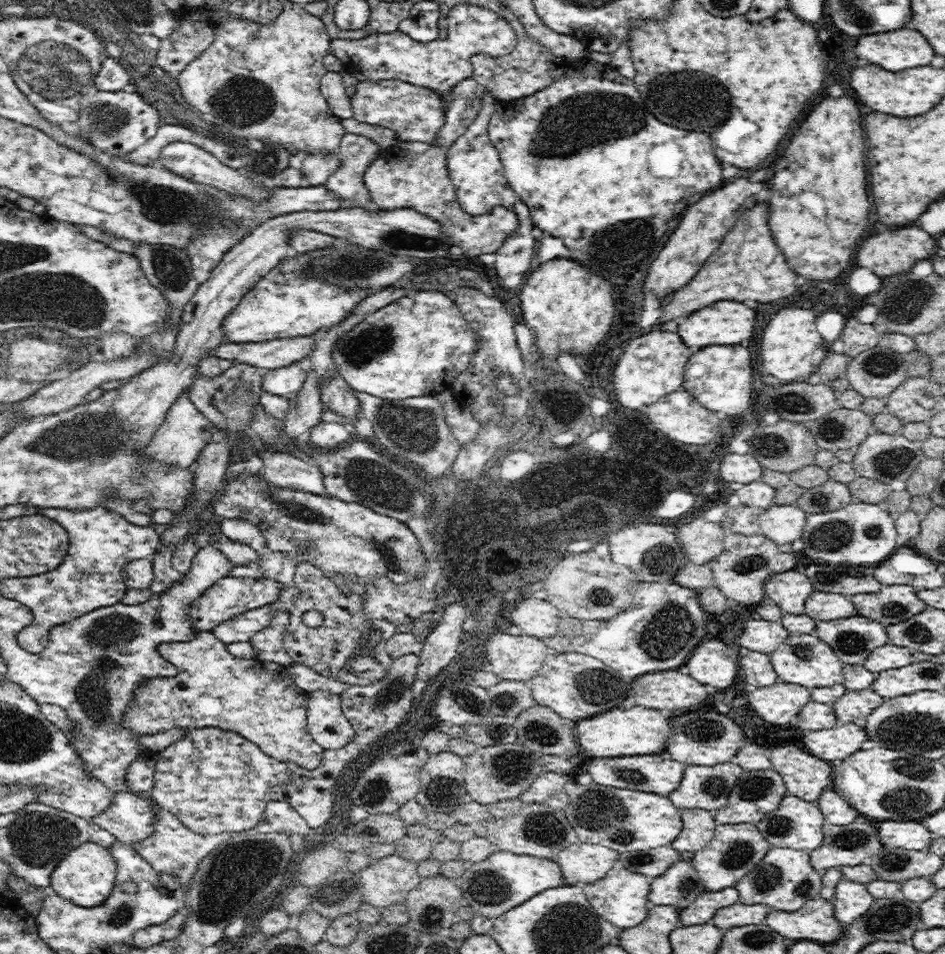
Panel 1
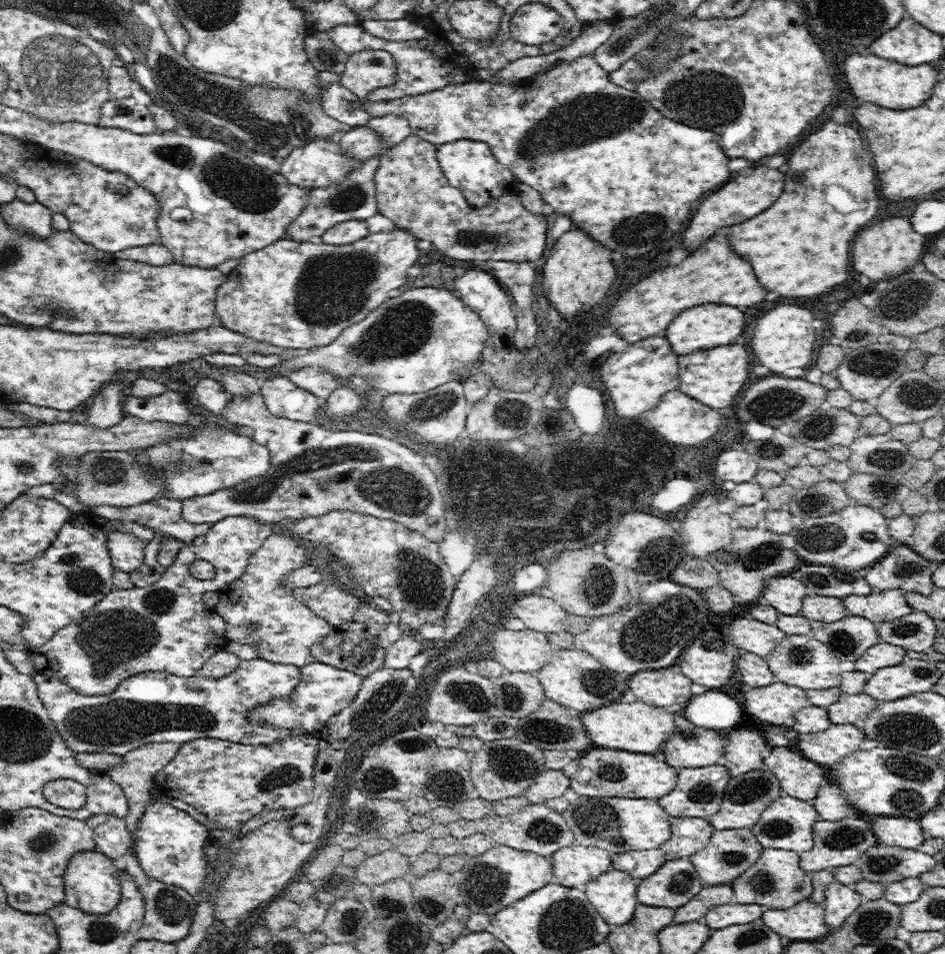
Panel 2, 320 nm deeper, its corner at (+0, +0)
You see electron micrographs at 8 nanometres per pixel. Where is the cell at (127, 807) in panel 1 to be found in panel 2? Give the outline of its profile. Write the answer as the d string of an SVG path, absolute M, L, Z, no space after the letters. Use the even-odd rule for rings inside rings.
M157 795L146 806L135 833L134 848L138 863L148 877L182 888L195 898L203 890L206 874L211 870L203 850L211 838L209 829L184 810L157 800Z

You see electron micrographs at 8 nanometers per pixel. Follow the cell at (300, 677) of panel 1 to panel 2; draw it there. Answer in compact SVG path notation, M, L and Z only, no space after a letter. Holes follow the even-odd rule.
M314 661L301 669L301 679L294 692L286 698L271 700L251 710L252 724L273 724L282 728L302 728L303 732L317 732L335 714L346 708L358 694L363 677L356 673L336 668L332 664Z

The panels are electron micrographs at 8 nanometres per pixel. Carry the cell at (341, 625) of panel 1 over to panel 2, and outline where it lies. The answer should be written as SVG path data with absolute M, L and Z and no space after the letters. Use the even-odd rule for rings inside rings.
M360 602L351 620L334 627L334 631L324 640L312 644L310 652L314 661L332 664L336 668L365 677L384 667L385 651L401 636L401 628L390 620L386 611L370 602Z

